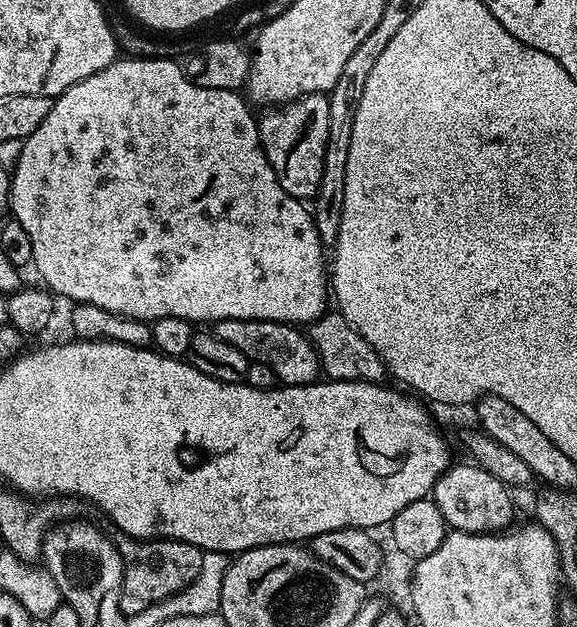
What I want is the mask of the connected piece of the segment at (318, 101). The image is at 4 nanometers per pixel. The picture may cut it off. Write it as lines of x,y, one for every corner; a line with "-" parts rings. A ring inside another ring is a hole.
313,93
307,97
297,97
286,105
270,107
263,117
257,118
258,134
264,155
276,171
276,179
288,195
299,199
313,199
320,187
324,172
325,144
328,140
327,94

